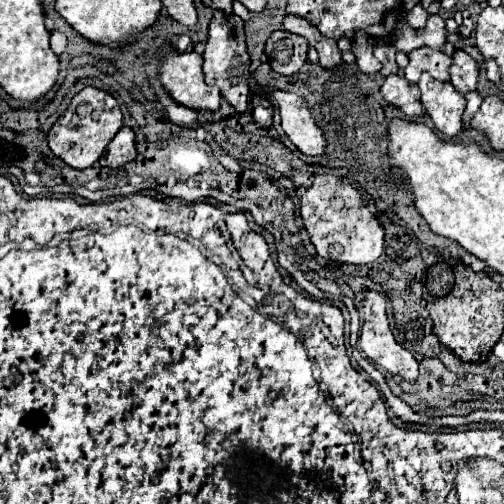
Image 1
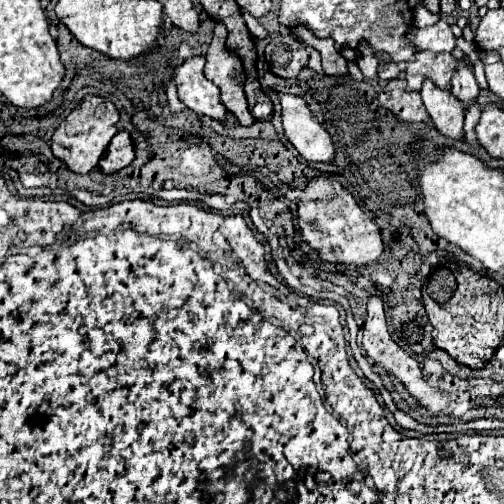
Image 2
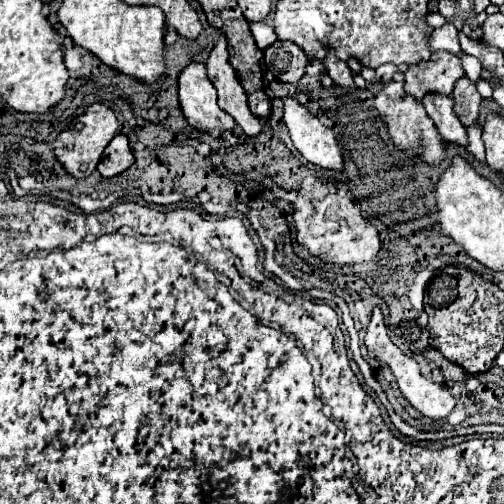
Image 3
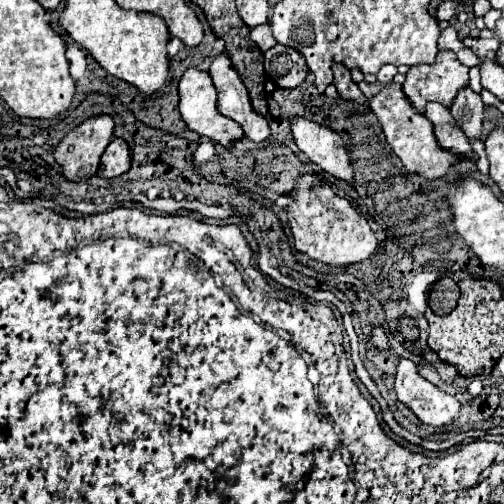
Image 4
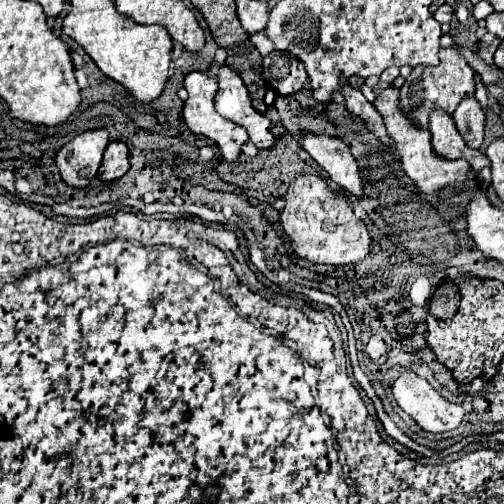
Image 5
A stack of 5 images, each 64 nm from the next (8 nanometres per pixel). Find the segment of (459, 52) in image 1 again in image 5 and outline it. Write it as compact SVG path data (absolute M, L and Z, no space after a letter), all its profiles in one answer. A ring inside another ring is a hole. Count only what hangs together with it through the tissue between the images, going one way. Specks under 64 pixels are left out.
M464 96L452 114L458 132L470 148L480 148L484 140L484 110L474 96Z

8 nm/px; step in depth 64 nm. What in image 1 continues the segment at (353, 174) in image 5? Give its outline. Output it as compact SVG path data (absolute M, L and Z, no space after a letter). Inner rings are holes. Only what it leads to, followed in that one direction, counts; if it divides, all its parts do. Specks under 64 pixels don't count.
M266 90L266 98L274 102L280 108L282 116L282 130L292 140L292 144L310 156L322 156L324 154L324 136L322 130L312 120L312 114L306 106L306 102L298 94L288 94L280 90Z

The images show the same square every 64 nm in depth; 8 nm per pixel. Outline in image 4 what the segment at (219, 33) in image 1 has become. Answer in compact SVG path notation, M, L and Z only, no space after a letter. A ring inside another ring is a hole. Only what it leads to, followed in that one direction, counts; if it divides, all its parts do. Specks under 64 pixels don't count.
M226 52L212 58L210 78L218 90L218 110L224 116L236 120L252 142L262 142L264 138L268 138L268 122L264 116L254 112L248 90L242 84L240 76L234 72Z

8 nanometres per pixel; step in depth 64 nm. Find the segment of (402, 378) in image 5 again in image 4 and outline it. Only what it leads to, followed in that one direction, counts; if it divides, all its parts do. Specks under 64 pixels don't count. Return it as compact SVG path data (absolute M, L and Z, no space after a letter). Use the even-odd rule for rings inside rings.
M398 358L394 386L398 400L404 402L426 424L432 426L450 424L460 410L460 402L452 394L424 380L418 374L418 368L412 360Z

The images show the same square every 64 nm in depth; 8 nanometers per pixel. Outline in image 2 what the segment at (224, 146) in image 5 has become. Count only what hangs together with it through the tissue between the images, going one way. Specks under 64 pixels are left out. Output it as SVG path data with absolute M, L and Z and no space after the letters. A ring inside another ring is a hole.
M204 56L186 58L174 68L174 82L178 88L178 98L196 114L210 116L214 120L224 120L226 108L220 102L220 90L204 78Z

